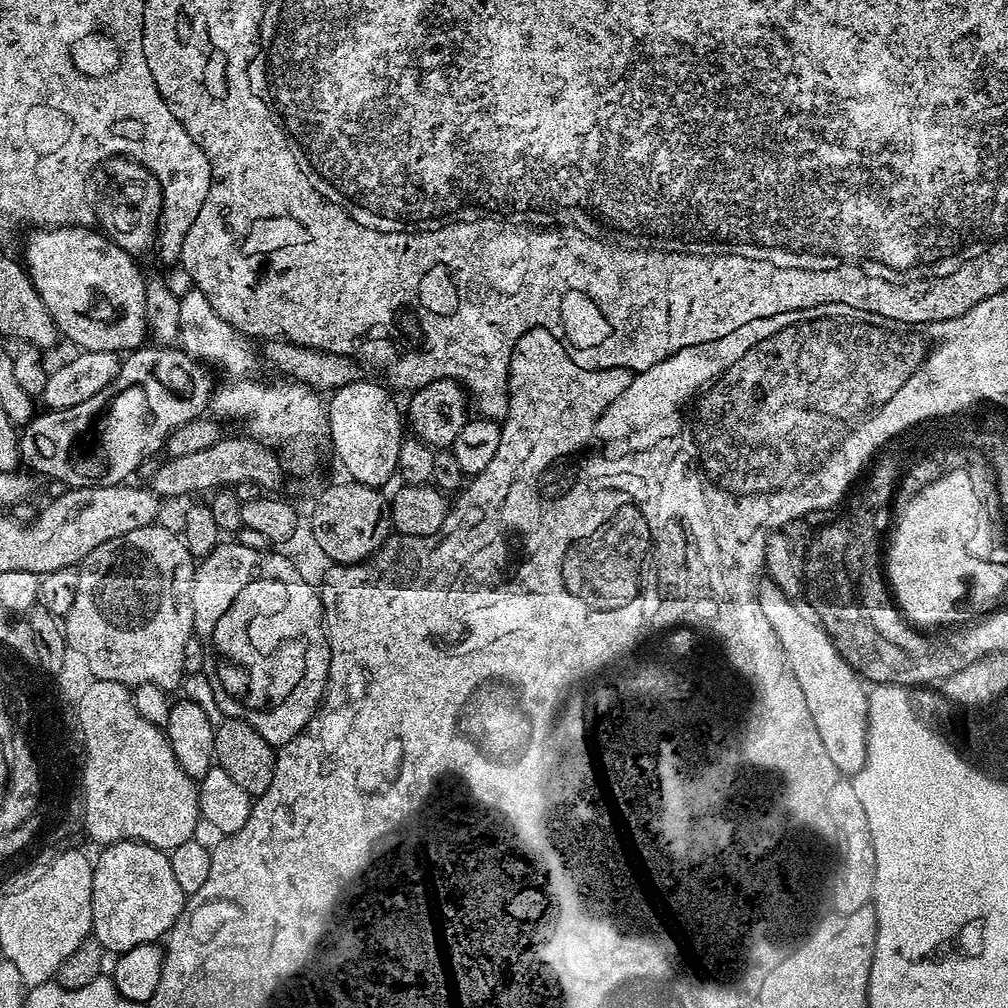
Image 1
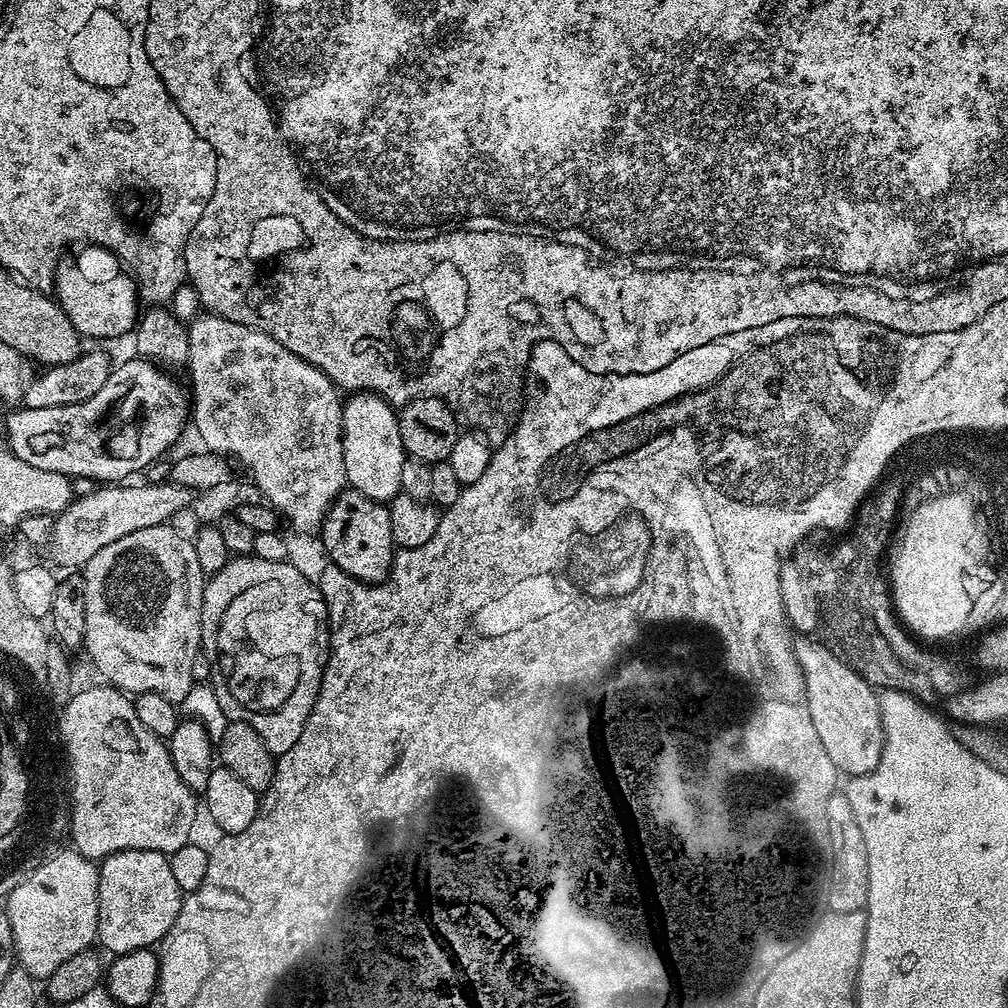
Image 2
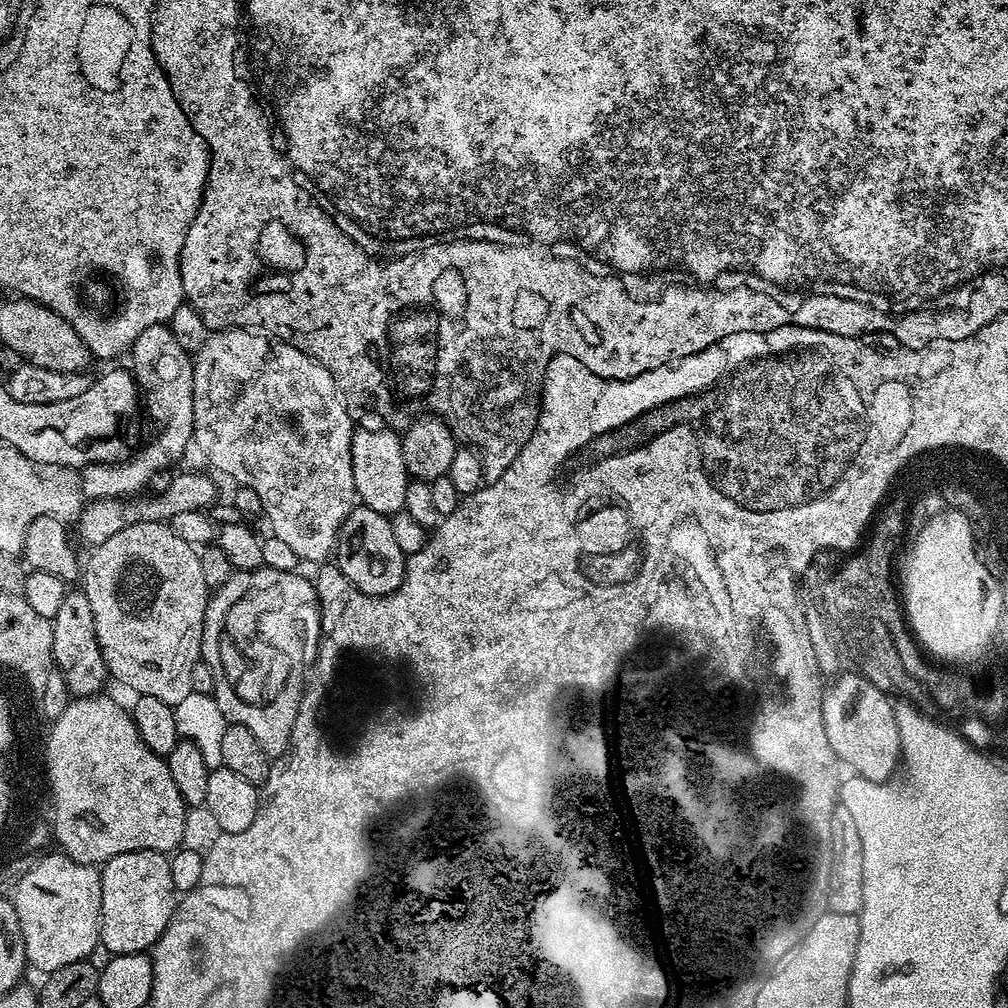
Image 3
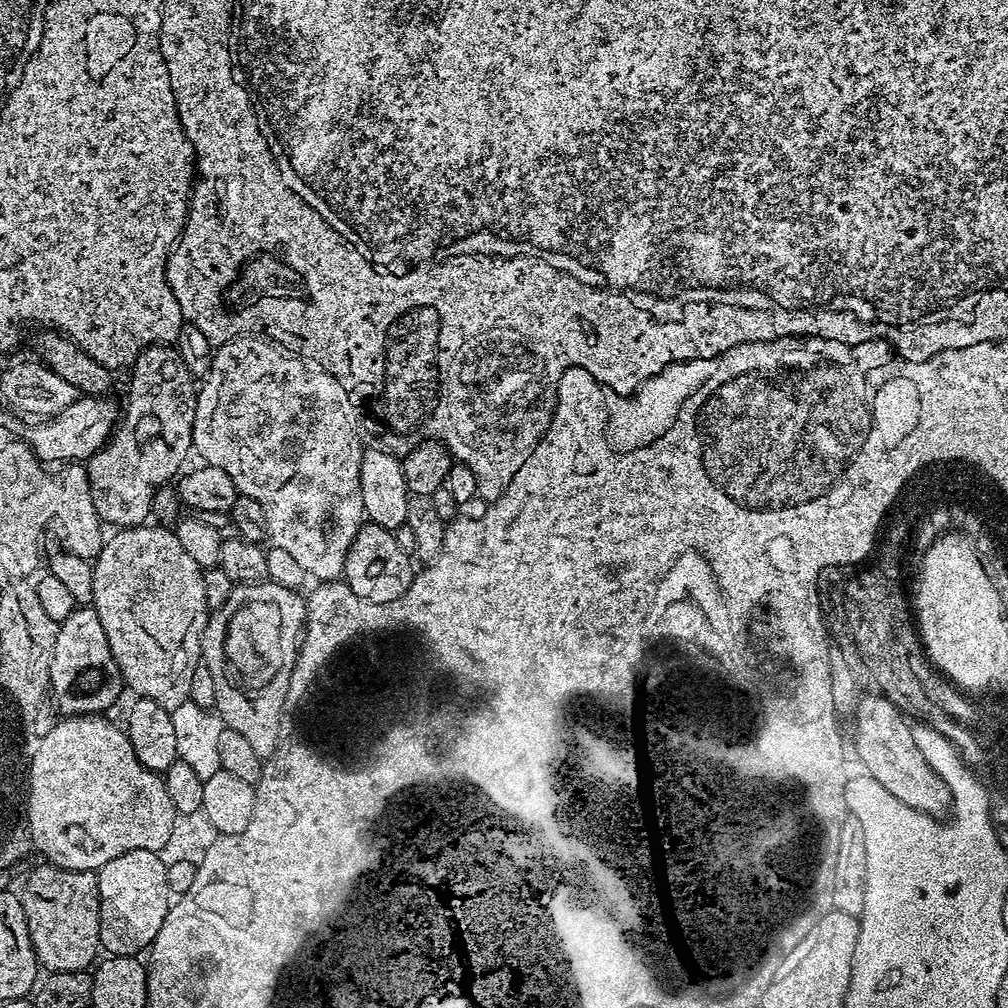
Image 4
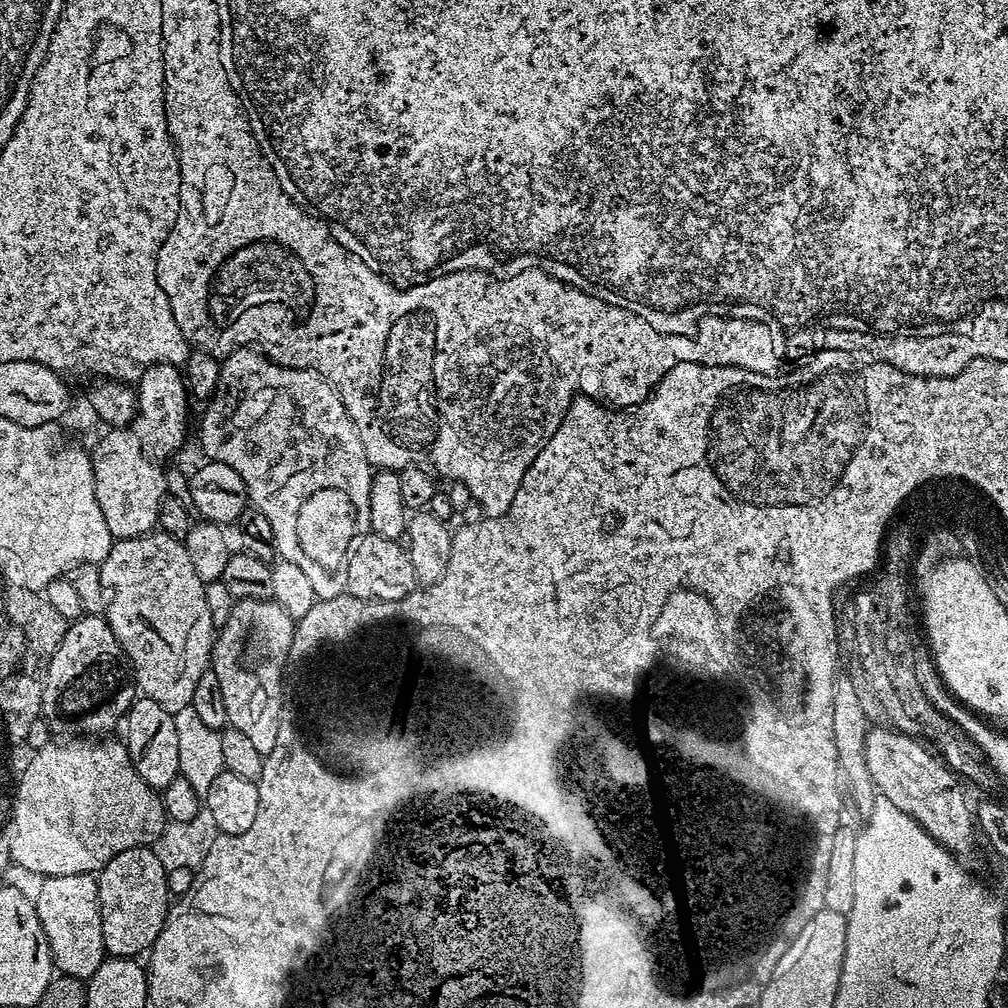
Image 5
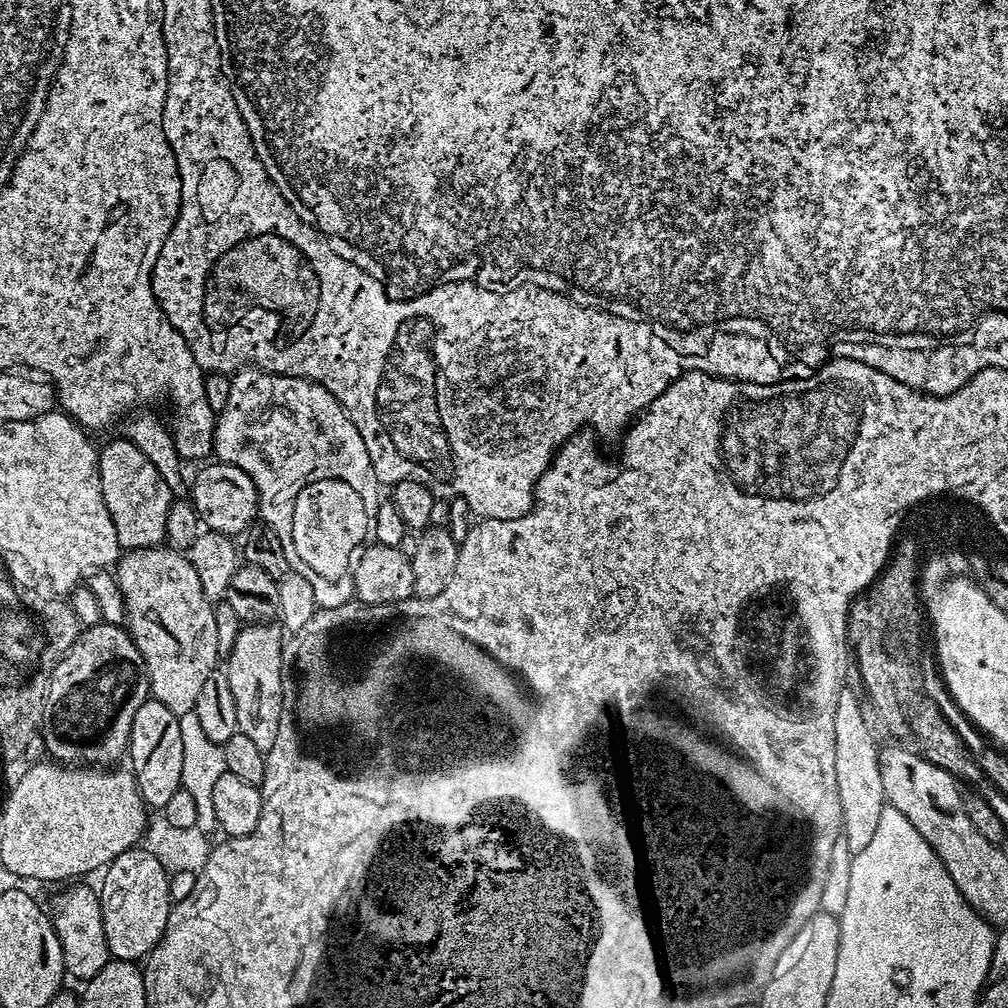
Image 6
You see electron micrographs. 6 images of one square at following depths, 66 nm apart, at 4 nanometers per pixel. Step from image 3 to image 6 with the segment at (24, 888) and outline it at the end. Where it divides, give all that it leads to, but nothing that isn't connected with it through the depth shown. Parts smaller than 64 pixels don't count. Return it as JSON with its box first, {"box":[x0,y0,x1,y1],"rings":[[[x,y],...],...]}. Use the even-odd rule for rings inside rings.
{"box":[51,882,110,982],"rings":[[[76,882],[68,887],[72,886],[73,888],[66,889],[57,898],[56,912],[51,913],[51,918],[62,946],[65,973],[71,979],[73,976],[74,979],[80,980],[79,982],[87,982],[94,978],[94,974],[98,974],[98,970],[102,970],[102,966],[108,964],[110,953],[97,889],[87,888],[84,882]]]}

